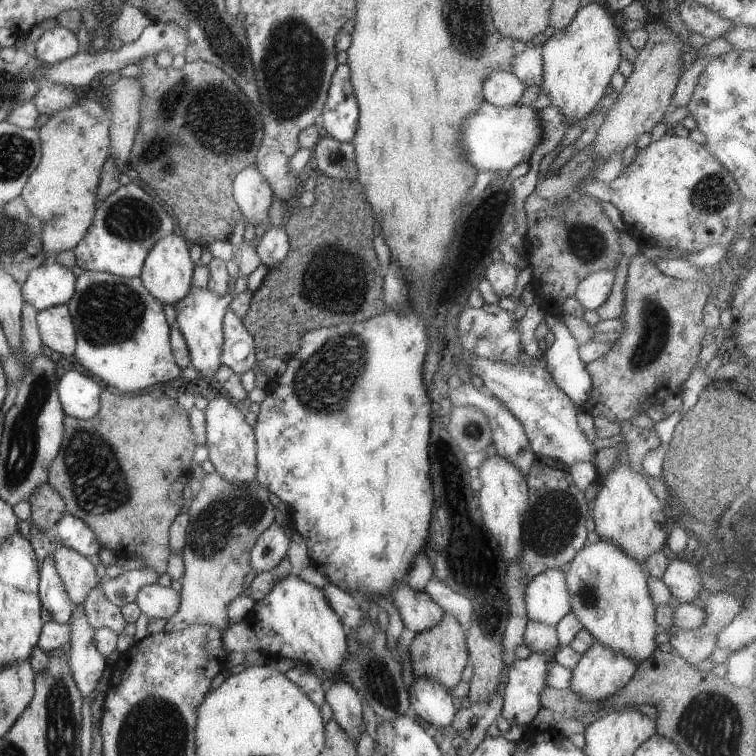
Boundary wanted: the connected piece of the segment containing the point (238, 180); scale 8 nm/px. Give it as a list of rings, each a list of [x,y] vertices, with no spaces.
[[[255,166],[240,170],[232,180],[233,203],[240,210],[244,224],[268,225],[267,210],[274,198],[265,178]]]

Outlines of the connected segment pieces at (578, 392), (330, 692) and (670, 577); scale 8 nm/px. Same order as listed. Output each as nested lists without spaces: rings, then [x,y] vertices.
[[[545,311],[544,320],[548,330],[554,334],[553,343],[545,348],[543,360],[553,382],[569,400],[582,407],[590,387],[590,378],[585,364],[579,360],[578,345],[569,335],[569,331],[560,317]]]
[[[339,679],[326,685],[324,700],[332,710],[332,718],[357,744],[359,736],[364,732],[359,694],[349,686],[349,683]]]
[[[683,555],[669,561],[660,579],[669,589],[671,596],[681,603],[691,603],[703,588],[699,573],[695,564]]]

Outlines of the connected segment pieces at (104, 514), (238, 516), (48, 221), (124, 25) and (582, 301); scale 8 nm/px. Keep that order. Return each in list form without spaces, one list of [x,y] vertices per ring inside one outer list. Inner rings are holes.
[[[167,385],[153,386],[135,394],[119,393],[113,387],[106,387],[99,395],[101,398],[99,412],[91,420],[81,422],[81,419],[64,415],[60,449],[47,469],[46,482],[63,498],[64,514],[76,516],[85,522],[96,534],[101,548],[113,550],[113,554],[117,557],[143,558],[144,567],[154,570],[158,575],[166,572],[167,558],[170,554],[169,525],[181,510],[182,490],[190,480],[189,466],[193,466],[191,455],[196,446],[188,421],[188,412],[176,401],[178,395],[179,393]],[[163,478],[171,478],[171,484],[163,486],[165,484]]]
[[[216,472],[207,473],[199,481],[201,488],[195,492],[195,498],[188,509],[189,520],[186,528],[186,539],[182,548],[184,571],[181,578],[181,588],[178,591],[180,605],[164,625],[164,632],[182,631],[191,625],[216,626],[221,630],[229,626],[226,608],[230,602],[246,592],[243,588],[243,578],[249,572],[250,550],[257,537],[273,522],[274,507],[269,503],[268,490],[259,488],[258,483],[234,485],[226,481]]]
[[[80,94],[69,108],[53,113],[41,128],[36,129],[40,140],[41,156],[37,166],[28,176],[27,184],[22,188],[20,196],[26,209],[41,221],[42,253],[47,257],[47,261],[51,261],[58,252],[75,248],[91,224],[98,204],[96,202],[98,180],[103,163],[110,154],[109,127],[110,115],[107,110],[97,101],[88,100]]]
[[[125,2],[115,22],[109,27],[109,35],[125,44],[135,40],[151,22],[153,20],[145,12]]]
[[[614,270],[588,274],[577,284],[574,295],[577,302],[587,311],[601,306],[611,292]]]

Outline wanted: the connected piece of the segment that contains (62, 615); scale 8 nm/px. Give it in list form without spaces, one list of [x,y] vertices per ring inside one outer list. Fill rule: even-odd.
[[[51,554],[44,558],[38,571],[38,597],[40,605],[50,612],[53,621],[68,622],[74,604],[69,600],[61,579],[57,576]]]

